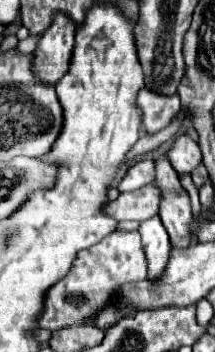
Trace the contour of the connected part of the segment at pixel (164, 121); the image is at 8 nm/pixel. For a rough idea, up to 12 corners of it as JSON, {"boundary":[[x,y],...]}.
{"boundary":[[139,90],[143,130],[157,134],[181,108],[177,94]]}

